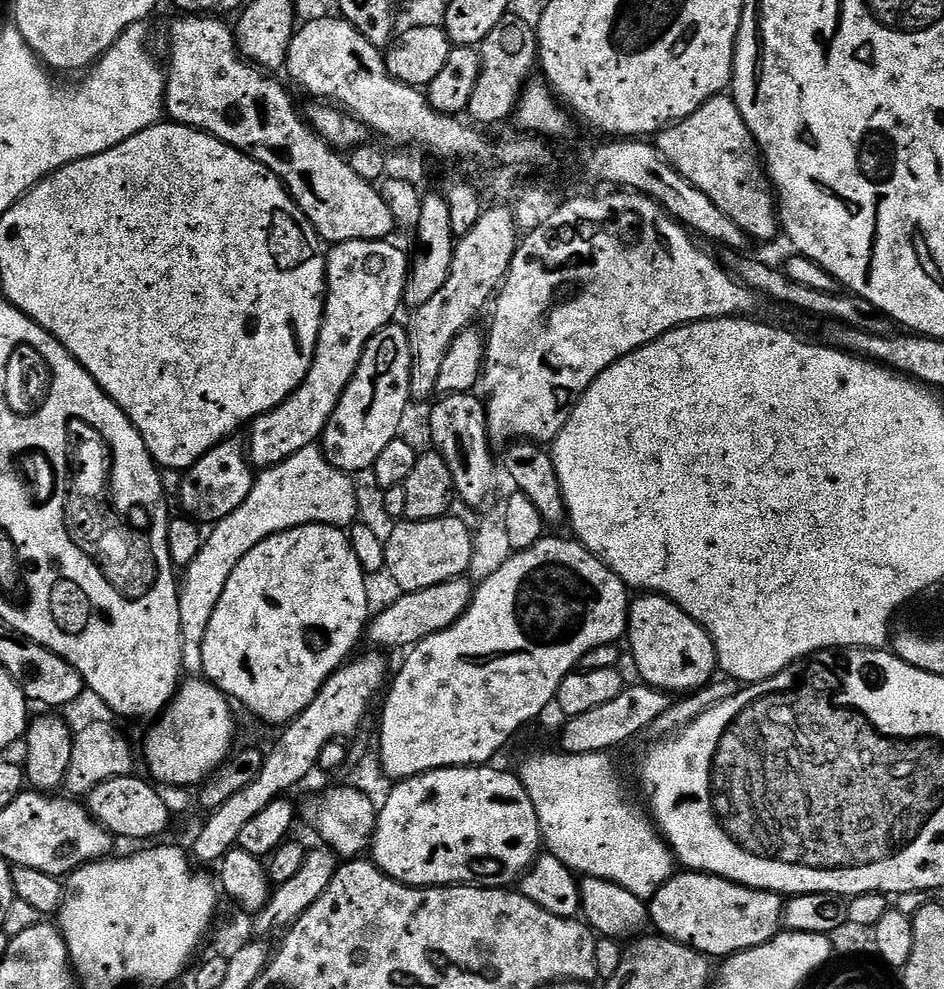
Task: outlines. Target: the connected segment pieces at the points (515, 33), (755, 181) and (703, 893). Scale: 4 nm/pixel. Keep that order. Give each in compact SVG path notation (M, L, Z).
M507 15L490 30L490 34L486 34L486 38L478 45L478 51L480 72L466 112L473 116L471 119L477 125L485 126L496 124L507 116L509 119L515 111L516 101L529 79L528 71L534 68L538 60L538 41L533 25Z
M721 94L710 98L698 110L694 110L694 114L690 114L685 120L677 120L671 126L664 129L655 137L654 147L660 152L662 159L670 167L678 172L682 178L686 178L698 190L702 190L706 194L706 198L710 198L710 202L714 202L714 206L718 206L718 210L722 210L722 214L726 214L737 226L744 232L745 237L756 240L772 240L781 231L780 221L778 219L778 208L774 203L774 192L770 187L770 181L766 175L765 169L762 167L761 157L758 155L756 142L752 138L752 131L746 126L744 115L738 110L736 101L732 99L731 95Z
M684 870L657 888L650 901L650 924L661 936L703 952L709 958L727 958L770 942L781 931L784 900L777 893L763 892L710 876Z

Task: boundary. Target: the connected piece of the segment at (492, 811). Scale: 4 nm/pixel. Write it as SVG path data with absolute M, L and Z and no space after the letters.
M457 766L454 768L436 768L433 772L422 772L409 780L401 780L384 804L379 805L376 818L376 833L370 841L370 859L376 867L381 868L391 880L399 884L409 884L412 888L434 888L437 886L479 886L482 888L508 888L515 885L536 859L542 848L538 816L534 814L534 802L530 802L530 794L525 790L519 775L499 772L493 766Z

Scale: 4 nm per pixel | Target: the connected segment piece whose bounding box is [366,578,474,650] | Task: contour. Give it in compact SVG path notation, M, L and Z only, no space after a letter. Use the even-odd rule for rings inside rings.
M457 578L442 582L438 586L430 586L426 590L397 595L397 600L389 608L384 608L377 616L375 613L371 617L366 628L366 640L380 650L385 650L384 648L411 649L421 644L426 638L451 626L468 608L473 591L473 581L468 581L468 578Z

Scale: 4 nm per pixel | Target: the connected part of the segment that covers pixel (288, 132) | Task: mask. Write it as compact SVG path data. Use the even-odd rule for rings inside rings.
M182 14L178 19L171 22L168 28L168 44L171 48L168 56L168 64L166 60L166 79L164 81L164 107L166 116L169 121L177 124L185 124L191 128L197 128L199 132L209 132L211 136L217 136L222 142L226 142L230 146L239 148L242 152L264 164L271 170L278 179L282 181L288 193L292 196L292 201L302 210L302 214L306 214L306 218L316 227L316 233L320 235L321 241L327 242L329 245L341 244L342 242L350 242L351 240L383 240L391 237L394 232L394 221L390 214L390 206L386 206L386 202L381 198L379 191L373 185L367 184L362 178L358 178L358 174L354 174L354 170L350 170L347 159L332 145L325 142L322 137L316 135L316 131L310 127L307 119L296 109L294 101L288 97L288 92L276 80L271 80L271 75L265 74L261 69L251 65L240 54L240 49L236 47L236 38L233 29L228 27L212 14Z

